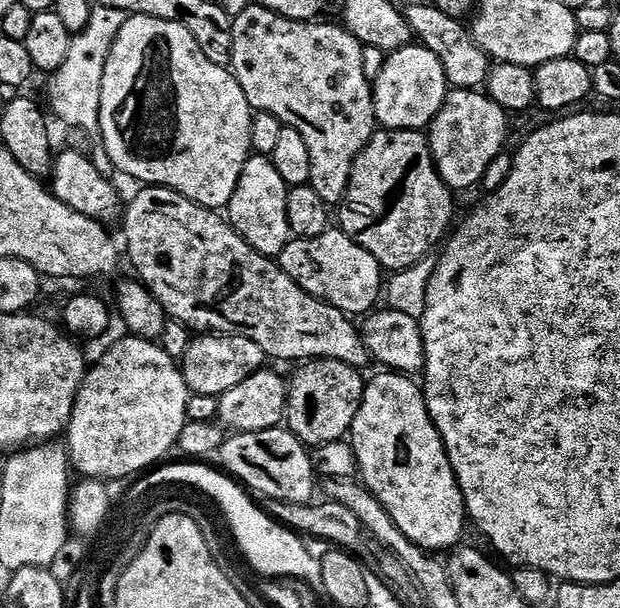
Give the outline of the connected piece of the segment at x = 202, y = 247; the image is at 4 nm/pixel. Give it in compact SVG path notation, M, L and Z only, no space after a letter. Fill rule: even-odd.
M145 185L140 188L141 192L134 197L129 203L129 208L124 208L123 219L125 215L125 243L129 246L129 259L133 262L136 278L144 283L147 290L154 295L159 301L159 305L165 307L165 314L170 320L177 319L182 315L183 318L189 319L193 315L193 307L197 307L197 311L203 318L209 319L213 314L217 314L219 318L226 319L240 334L246 335L251 341L255 341L255 345L259 345L259 349L263 349L263 353L270 359L297 359L296 361L308 361L313 359L313 341L315 341L315 331L317 331L317 309L319 309L319 299L308 295L302 287L295 285L295 281L291 281L291 277L287 277L287 273L280 267L270 256L261 255L251 245L247 245L247 241L243 241L243 237L236 231L232 223L221 219L216 210L200 207L197 203L193 203L187 197L183 197L178 191L172 191L169 187L155 187ZM189 298L189 303L185 303L181 307L181 299Z

